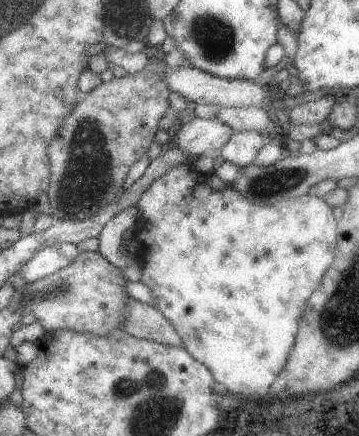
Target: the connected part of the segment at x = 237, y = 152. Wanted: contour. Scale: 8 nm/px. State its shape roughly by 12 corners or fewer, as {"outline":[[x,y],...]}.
{"outline":[[260,131],[231,133],[216,151],[222,162],[244,167],[275,137]]}

